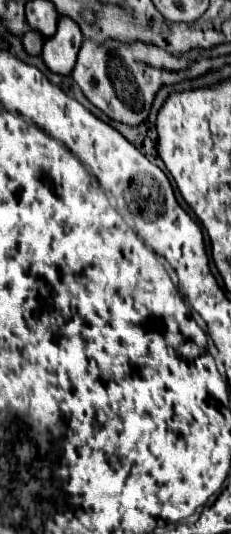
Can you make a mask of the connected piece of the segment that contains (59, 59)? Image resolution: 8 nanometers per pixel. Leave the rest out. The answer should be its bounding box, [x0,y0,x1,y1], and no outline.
[42,18,82,76]

